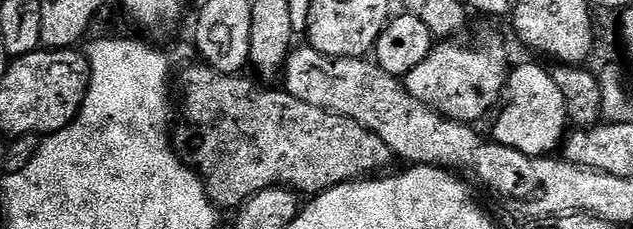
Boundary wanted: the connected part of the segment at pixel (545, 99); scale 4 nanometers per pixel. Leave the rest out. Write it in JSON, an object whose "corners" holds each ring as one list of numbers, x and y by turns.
{"corners":[[533,62,512,67,507,78,507,101,500,110,501,115,493,126,492,137,502,146,510,146,524,154,549,156,556,151,553,150,556,146,558,149,562,145,566,137,567,115,563,92,559,92,552,73]]}

